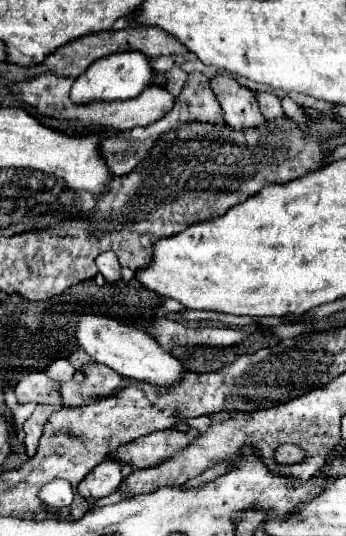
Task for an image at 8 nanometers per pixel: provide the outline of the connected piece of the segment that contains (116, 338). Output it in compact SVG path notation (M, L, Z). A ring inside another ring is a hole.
M81 315L75 325L75 339L79 347L83 347L97 363L111 367L113 371L133 377L137 381L147 381L153 385L173 385L179 383L185 367L171 353L163 351L153 337L149 337L143 329L117 321L105 315Z

